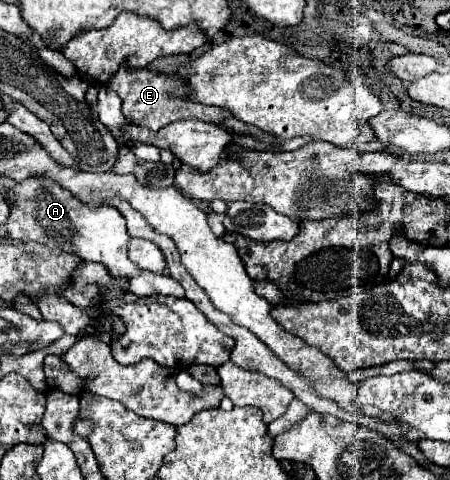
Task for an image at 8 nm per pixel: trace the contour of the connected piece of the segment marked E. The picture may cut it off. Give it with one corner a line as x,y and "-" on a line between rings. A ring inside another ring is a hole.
121,67
109,81
113,91
121,97
123,101
123,115
127,121
149,127
153,131
161,129
167,123
181,121
181,119
201,119
207,123
221,123
227,119
231,113
225,113
225,109
209,107
209,105
199,105
193,101
185,101
183,93
187,91
185,83
175,77
175,75
159,75
149,69
129,69

